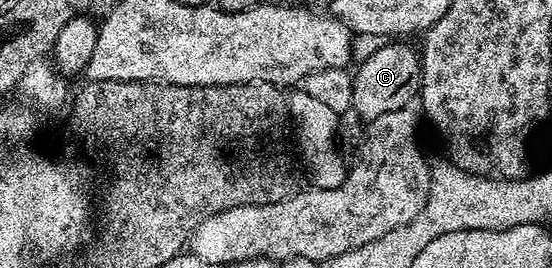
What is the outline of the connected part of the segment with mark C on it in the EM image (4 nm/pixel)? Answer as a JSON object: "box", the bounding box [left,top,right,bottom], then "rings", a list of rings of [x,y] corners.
{"box":[353,40,421,120],"rings":[[[389,40],[373,50],[353,74],[353,111],[362,120],[384,116],[386,112],[404,110],[418,97],[421,89],[421,57],[405,40]]]}

